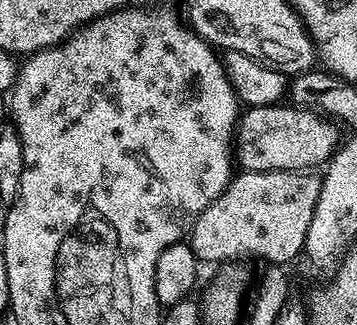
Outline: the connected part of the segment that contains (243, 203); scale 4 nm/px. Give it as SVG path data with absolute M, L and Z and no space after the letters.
M314 171L301 172L244 172L232 175L220 196L205 210L199 212L195 225L189 233L189 243L193 254L204 265L222 265L234 261L235 256L256 256L259 260L268 260L271 266L287 266L296 255L302 253L303 243L309 234L309 222L313 222L313 210L321 194L322 179Z

